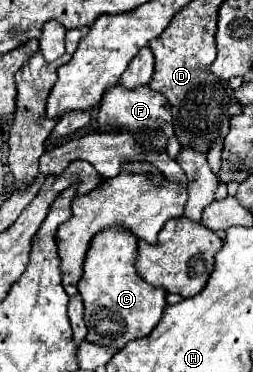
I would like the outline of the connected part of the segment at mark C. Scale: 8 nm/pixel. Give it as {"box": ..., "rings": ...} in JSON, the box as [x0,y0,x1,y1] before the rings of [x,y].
{"box":[78,228,166,352],"rings":[[[108,228],[92,240],[92,248],[84,260],[84,276],[78,290],[84,300],[84,320],[88,326],[86,340],[120,352],[128,342],[148,336],[160,322],[166,308],[166,290],[148,284],[136,270],[138,240],[120,228]]]}

